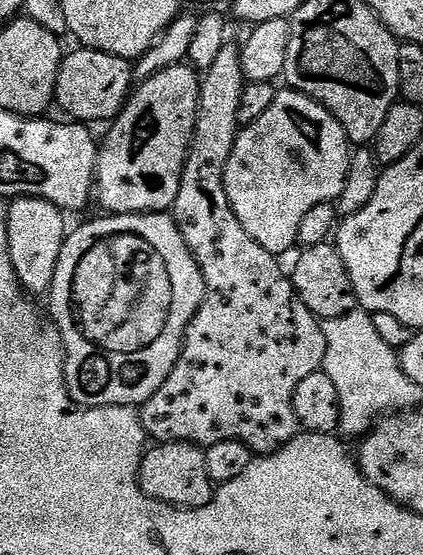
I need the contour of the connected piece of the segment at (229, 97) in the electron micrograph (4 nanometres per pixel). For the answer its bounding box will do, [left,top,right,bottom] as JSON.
[141,44,325,456]

